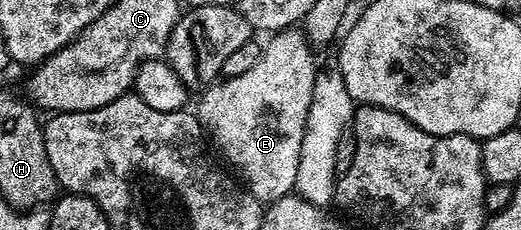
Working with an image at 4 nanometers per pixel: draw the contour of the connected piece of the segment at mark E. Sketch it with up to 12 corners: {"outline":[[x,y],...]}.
{"outline":[[291,27],[199,94],[261,203],[294,190],[318,72]]}

